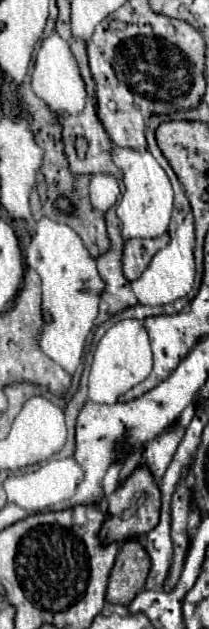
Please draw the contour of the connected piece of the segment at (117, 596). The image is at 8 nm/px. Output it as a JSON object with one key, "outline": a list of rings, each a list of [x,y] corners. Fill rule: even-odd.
{"outline":[[[130,539],[116,555],[116,563],[110,573],[106,601],[114,605],[130,605],[130,601],[142,591],[150,571],[150,557],[138,539]]]}

